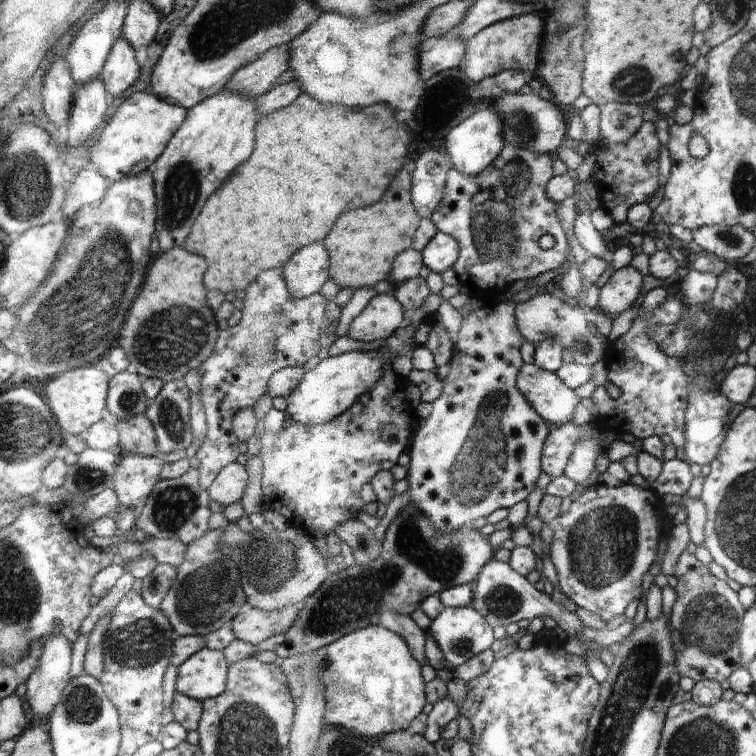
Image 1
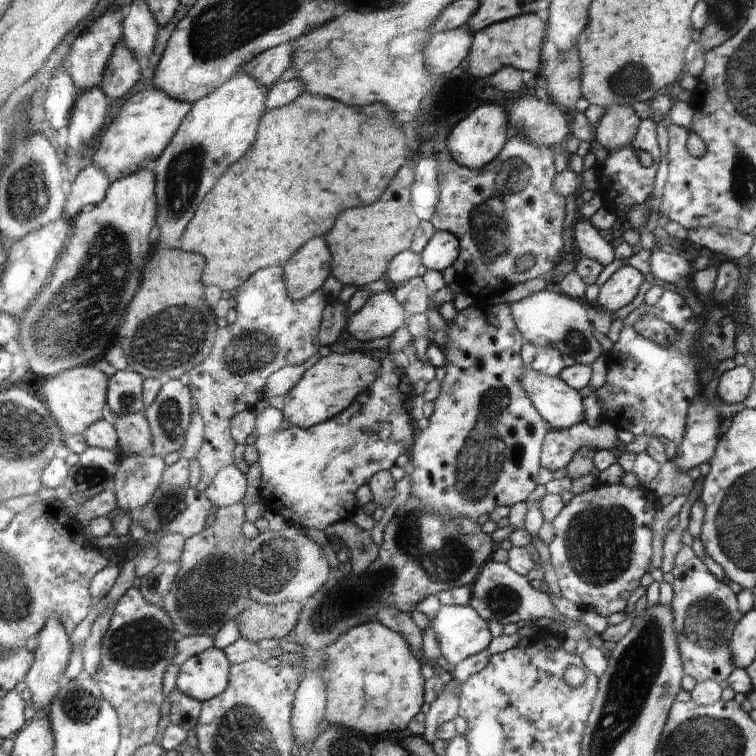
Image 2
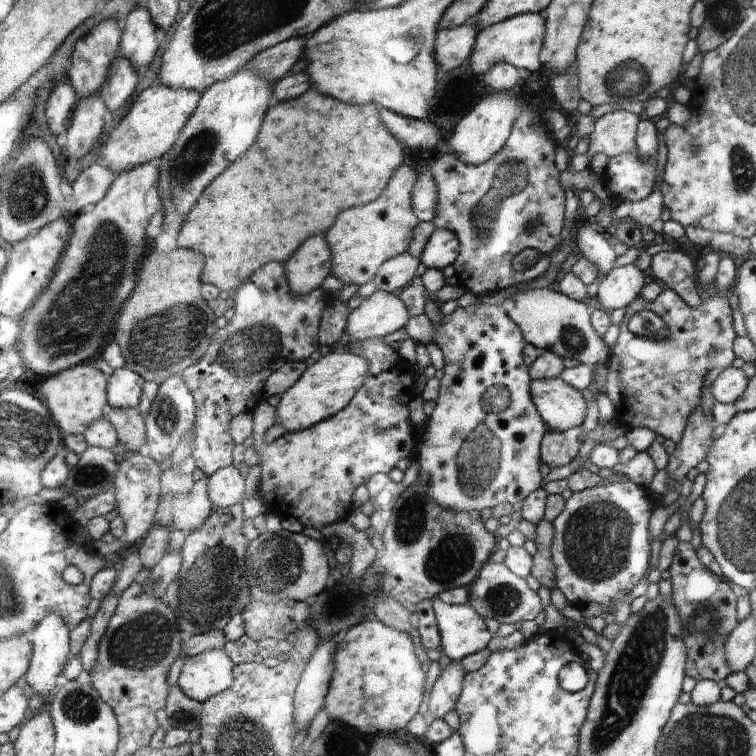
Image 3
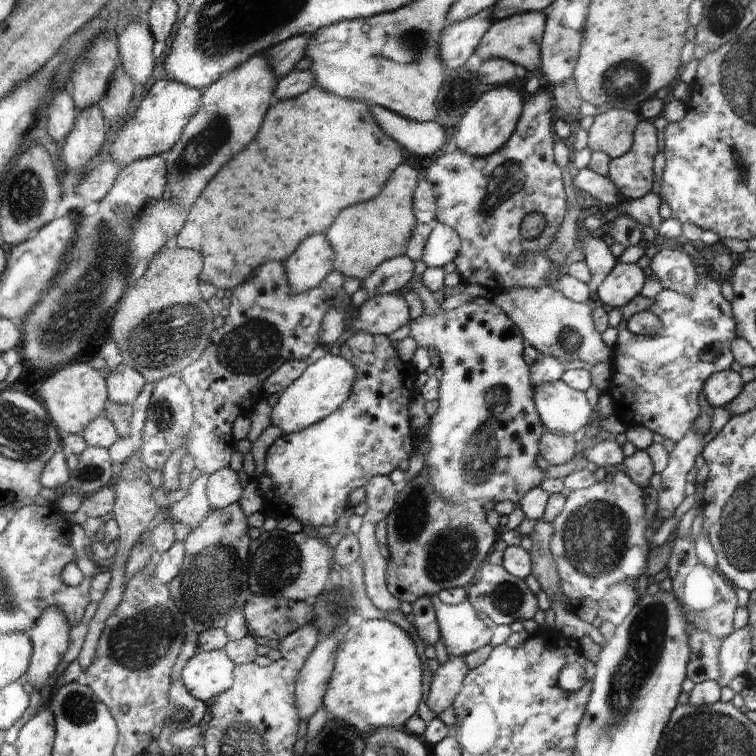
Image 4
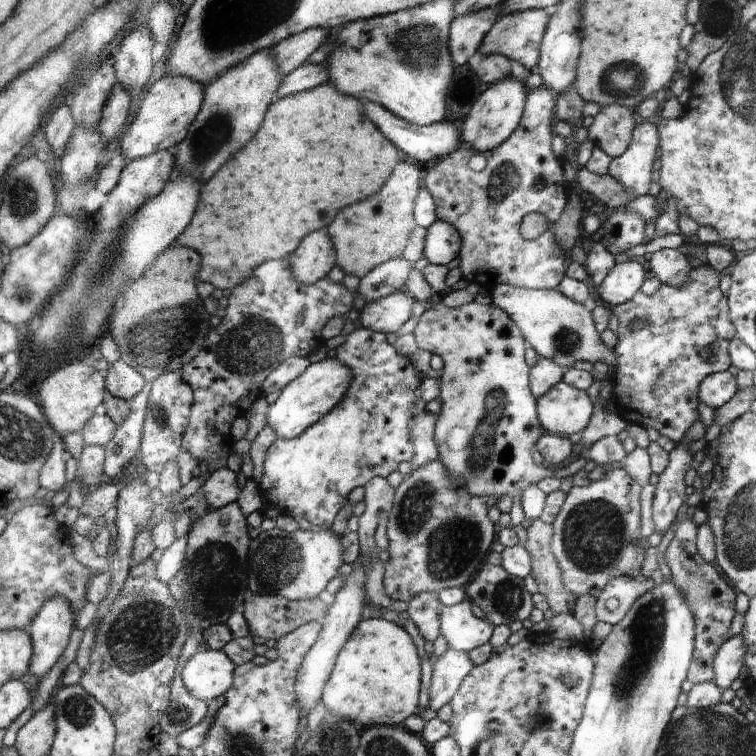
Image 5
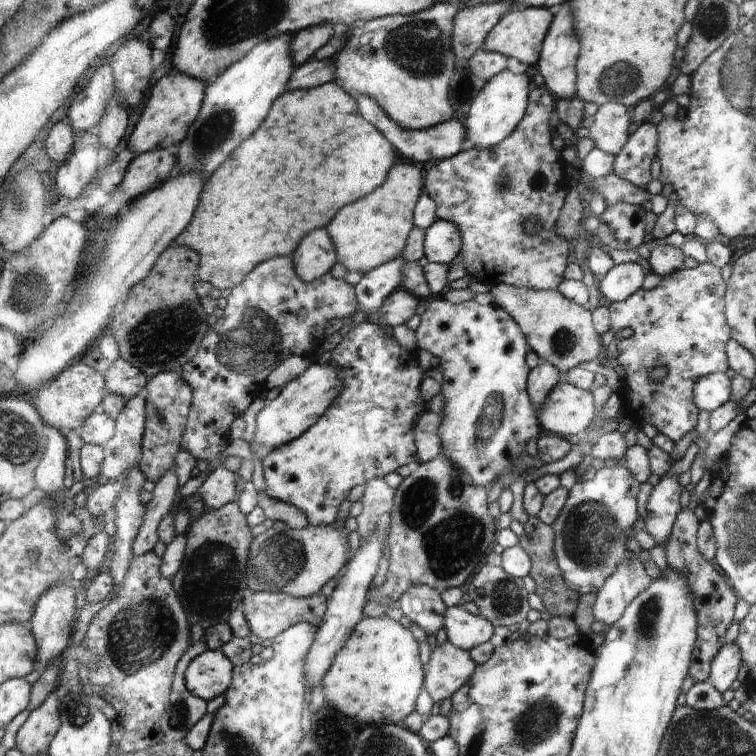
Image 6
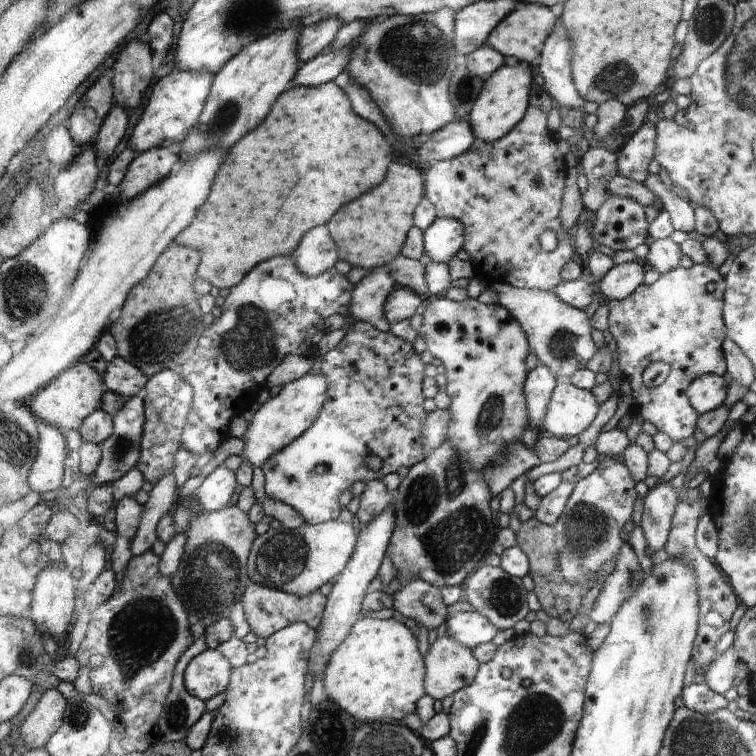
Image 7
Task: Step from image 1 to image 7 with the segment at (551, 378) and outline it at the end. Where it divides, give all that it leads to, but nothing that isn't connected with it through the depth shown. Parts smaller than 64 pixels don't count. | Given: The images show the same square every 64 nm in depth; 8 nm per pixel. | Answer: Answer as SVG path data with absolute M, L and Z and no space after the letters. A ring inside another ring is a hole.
M560 377L550 396L542 432L565 439L578 436L592 424L598 408L592 392Z

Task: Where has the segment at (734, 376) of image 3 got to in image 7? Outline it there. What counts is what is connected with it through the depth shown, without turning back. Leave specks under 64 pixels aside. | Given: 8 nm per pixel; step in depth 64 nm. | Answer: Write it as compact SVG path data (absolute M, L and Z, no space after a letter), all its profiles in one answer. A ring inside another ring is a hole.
M699 376L689 386L689 400L698 412L706 414L724 405L727 391L724 376Z

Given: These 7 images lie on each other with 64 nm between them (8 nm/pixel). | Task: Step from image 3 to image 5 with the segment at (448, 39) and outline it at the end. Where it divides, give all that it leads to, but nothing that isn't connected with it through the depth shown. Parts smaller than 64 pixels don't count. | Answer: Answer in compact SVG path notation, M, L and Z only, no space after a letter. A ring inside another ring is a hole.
M500 7L484 8L454 18L450 32L450 56L454 66L463 66L476 54L482 40L500 17Z

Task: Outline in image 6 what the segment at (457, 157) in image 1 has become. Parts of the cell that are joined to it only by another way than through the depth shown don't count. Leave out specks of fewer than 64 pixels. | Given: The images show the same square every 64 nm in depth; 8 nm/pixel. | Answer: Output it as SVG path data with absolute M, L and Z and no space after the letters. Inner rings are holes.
M510 69L502 70L500 74L486 81L472 102L468 120L464 122L469 146L496 147L502 140L513 134L520 126L521 120L525 118L526 106L529 106L528 94L531 90L528 90L528 86L530 86L530 80L527 72L512 74Z

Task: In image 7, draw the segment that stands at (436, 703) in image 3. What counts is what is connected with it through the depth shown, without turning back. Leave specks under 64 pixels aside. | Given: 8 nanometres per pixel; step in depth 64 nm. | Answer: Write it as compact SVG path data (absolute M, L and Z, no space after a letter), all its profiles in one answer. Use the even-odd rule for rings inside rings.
M447 634L429 645L425 685L430 698L444 700L473 683L481 666L473 649L458 644Z

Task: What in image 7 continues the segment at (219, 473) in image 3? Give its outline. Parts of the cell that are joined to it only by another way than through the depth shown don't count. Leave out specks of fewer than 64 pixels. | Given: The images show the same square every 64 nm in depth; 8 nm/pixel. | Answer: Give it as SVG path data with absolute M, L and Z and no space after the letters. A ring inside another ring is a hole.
M224 464L210 472L194 493L203 511L216 512L231 504L237 484L236 472Z

